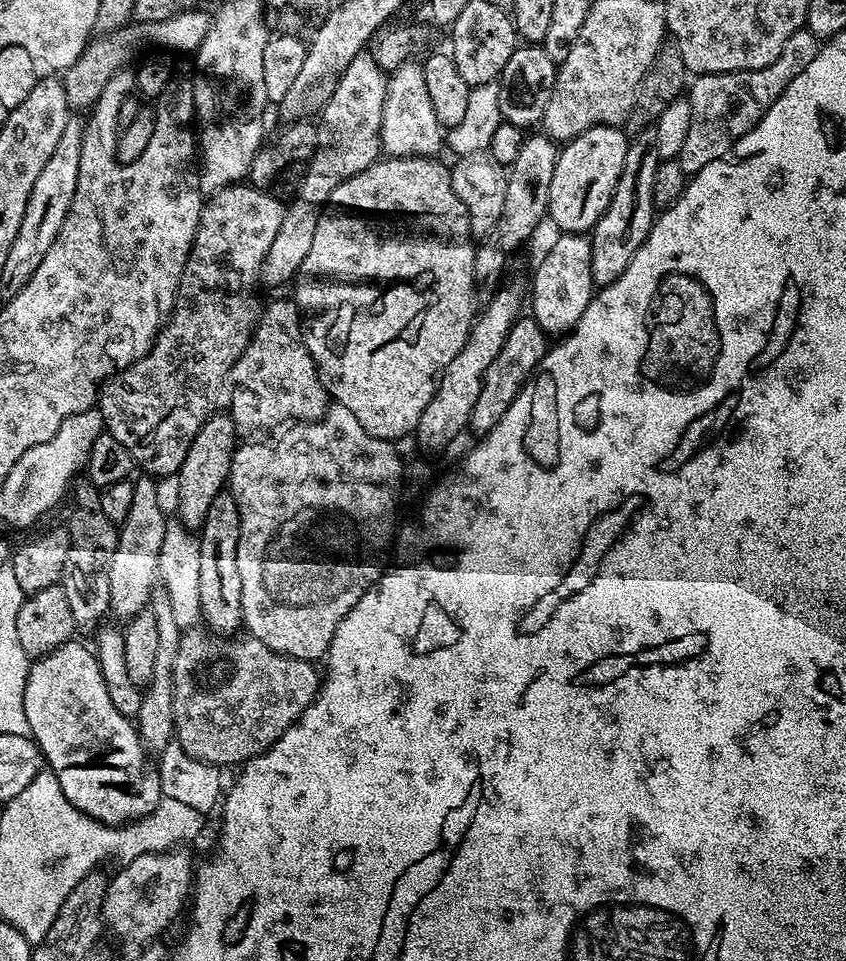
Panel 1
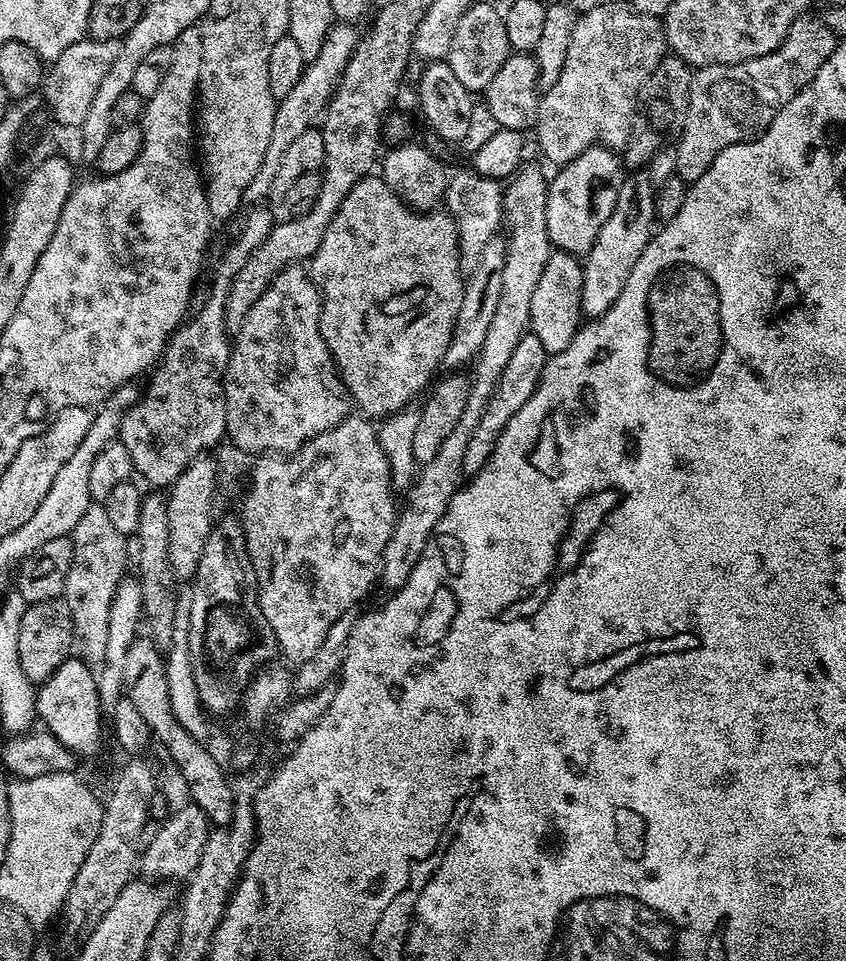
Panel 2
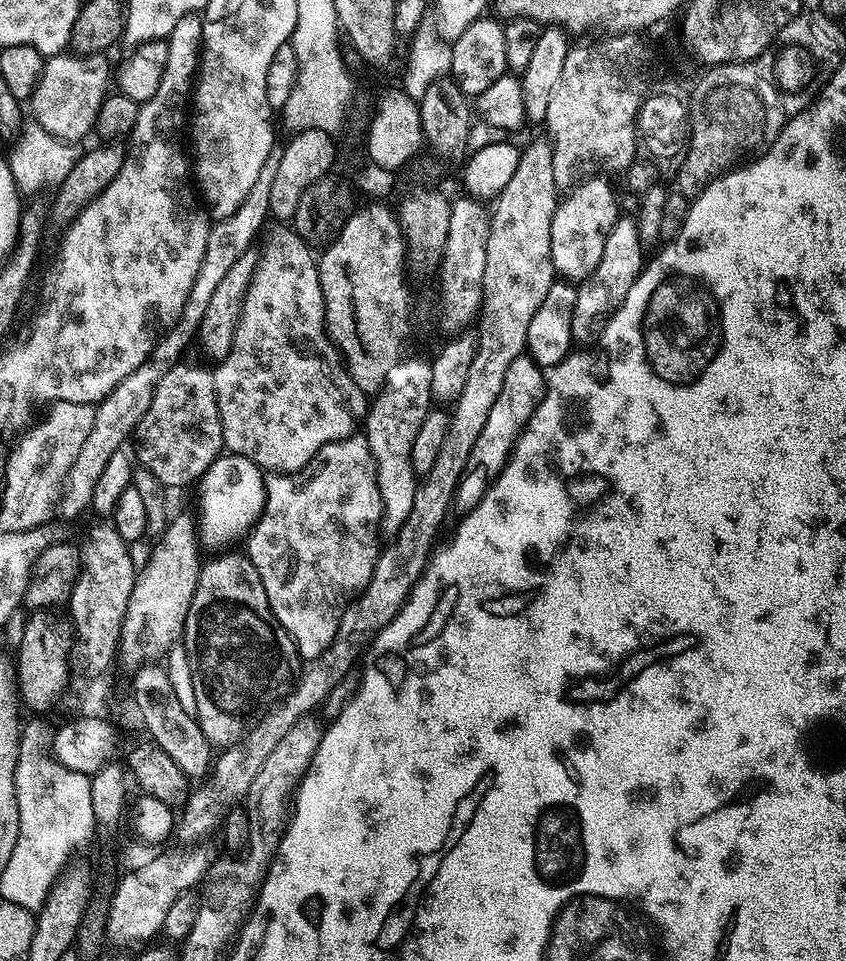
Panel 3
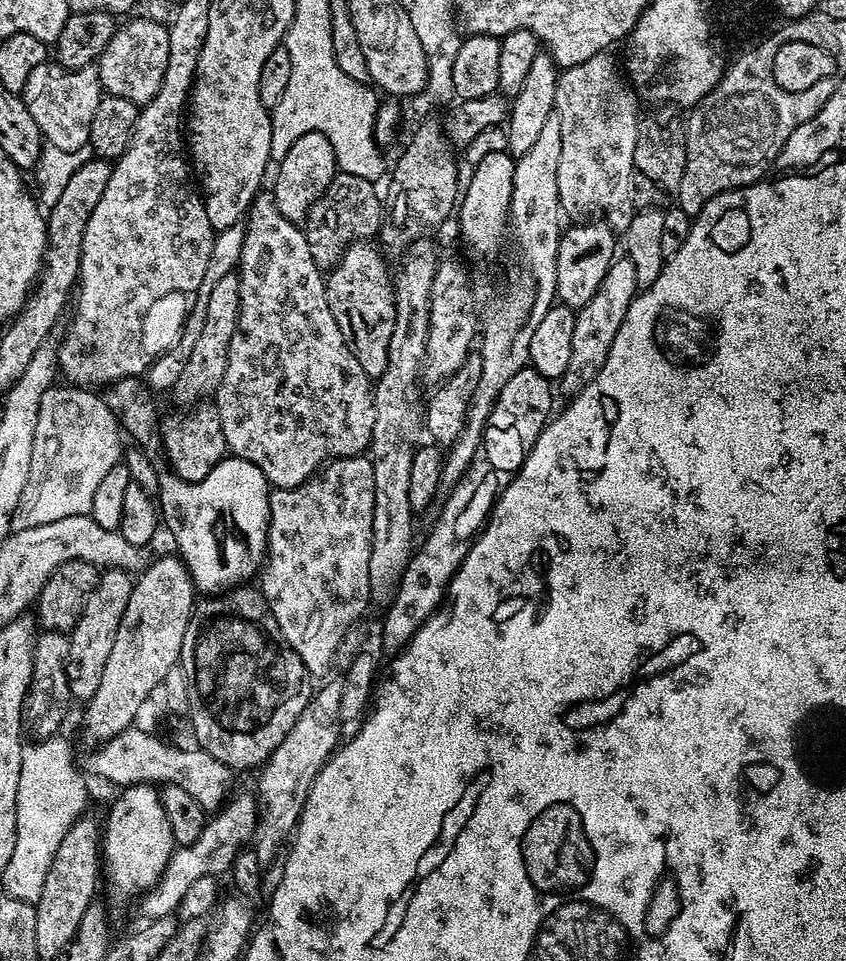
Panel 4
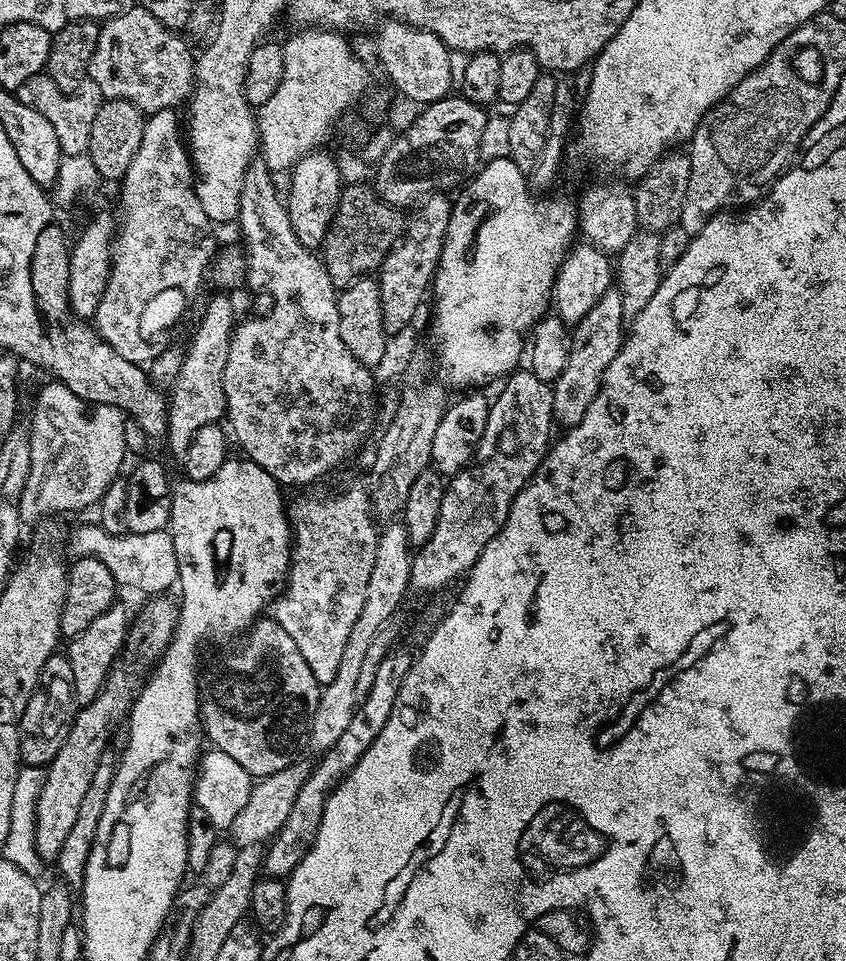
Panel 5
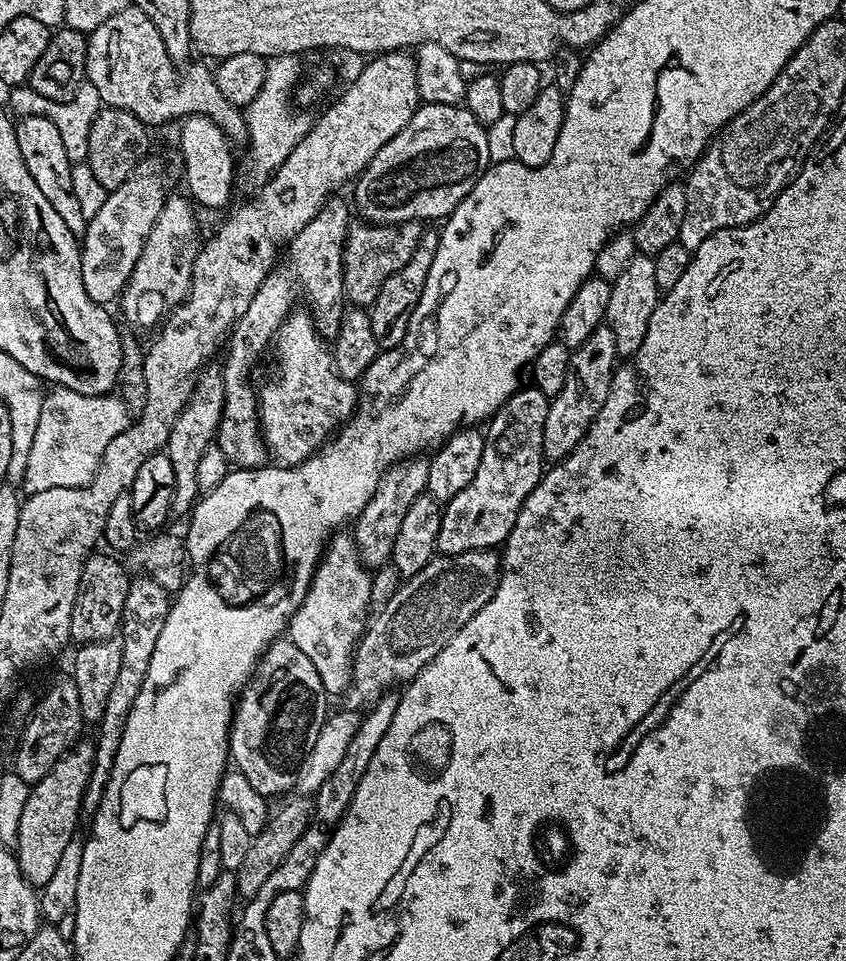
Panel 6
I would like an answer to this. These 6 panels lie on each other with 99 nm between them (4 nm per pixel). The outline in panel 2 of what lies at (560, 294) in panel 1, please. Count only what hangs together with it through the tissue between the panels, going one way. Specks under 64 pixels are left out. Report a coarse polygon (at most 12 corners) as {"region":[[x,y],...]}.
{"region":[[553,251],[530,334],[556,356],[582,326],[583,263]]}

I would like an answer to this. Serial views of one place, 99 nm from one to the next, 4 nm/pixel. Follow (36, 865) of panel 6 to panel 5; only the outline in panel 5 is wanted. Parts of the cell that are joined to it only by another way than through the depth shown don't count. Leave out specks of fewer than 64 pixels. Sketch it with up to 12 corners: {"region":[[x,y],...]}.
{"region":[[178,604],[135,613],[98,698],[47,765],[36,852],[54,862],[116,724],[176,633]]}

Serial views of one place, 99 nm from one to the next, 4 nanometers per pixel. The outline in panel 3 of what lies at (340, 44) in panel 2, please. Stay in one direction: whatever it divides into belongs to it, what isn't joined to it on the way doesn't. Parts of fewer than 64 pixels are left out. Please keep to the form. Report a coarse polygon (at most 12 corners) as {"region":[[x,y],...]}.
{"region":[[268,155],[246,201],[209,227],[175,325],[146,358],[157,384],[199,335],[215,287],[271,211],[280,161]]}

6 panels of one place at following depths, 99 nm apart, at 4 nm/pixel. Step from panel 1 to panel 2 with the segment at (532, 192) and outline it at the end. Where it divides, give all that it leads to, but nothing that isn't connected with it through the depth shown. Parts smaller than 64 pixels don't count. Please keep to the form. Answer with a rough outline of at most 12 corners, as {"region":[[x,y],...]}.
{"region":[[497,238],[464,283],[443,367],[471,365],[502,295]]}

